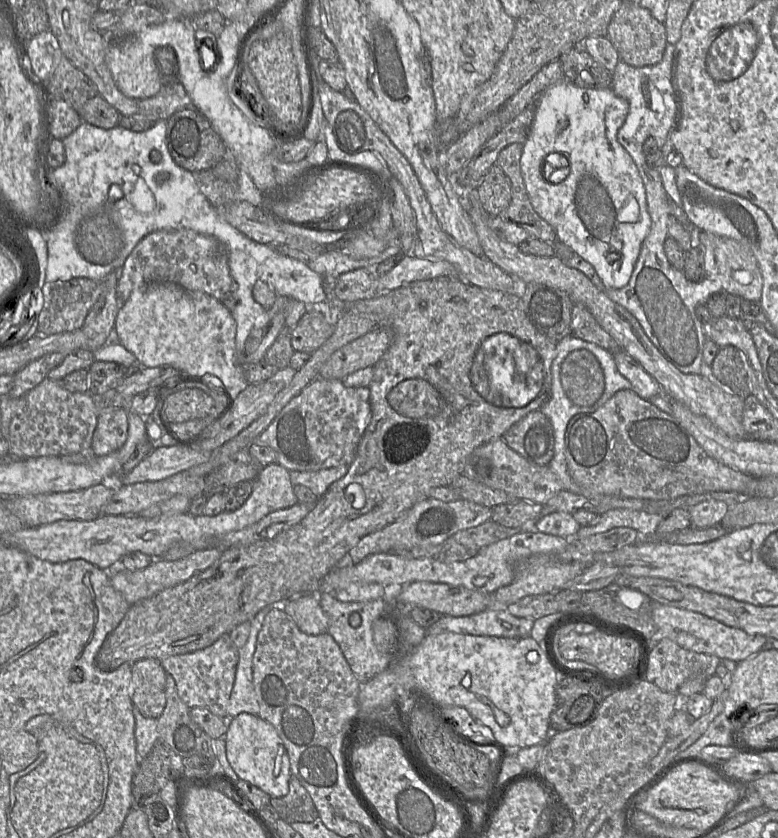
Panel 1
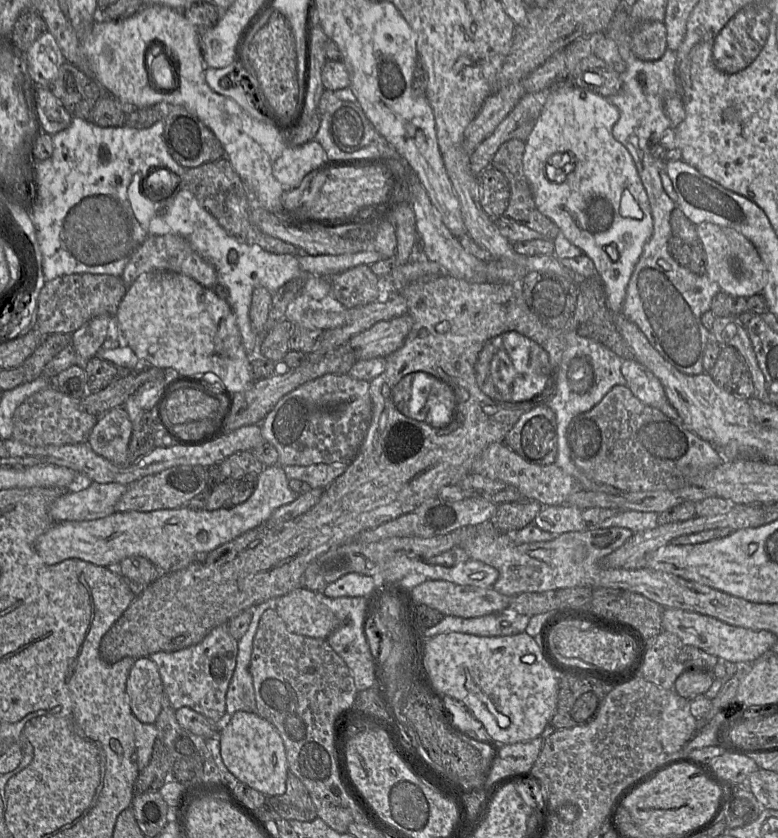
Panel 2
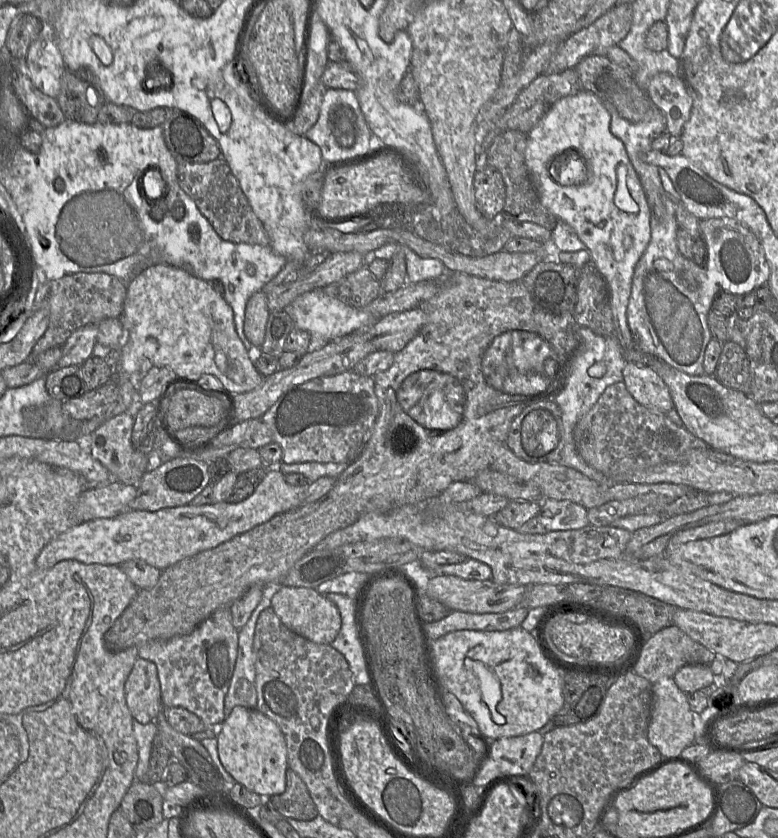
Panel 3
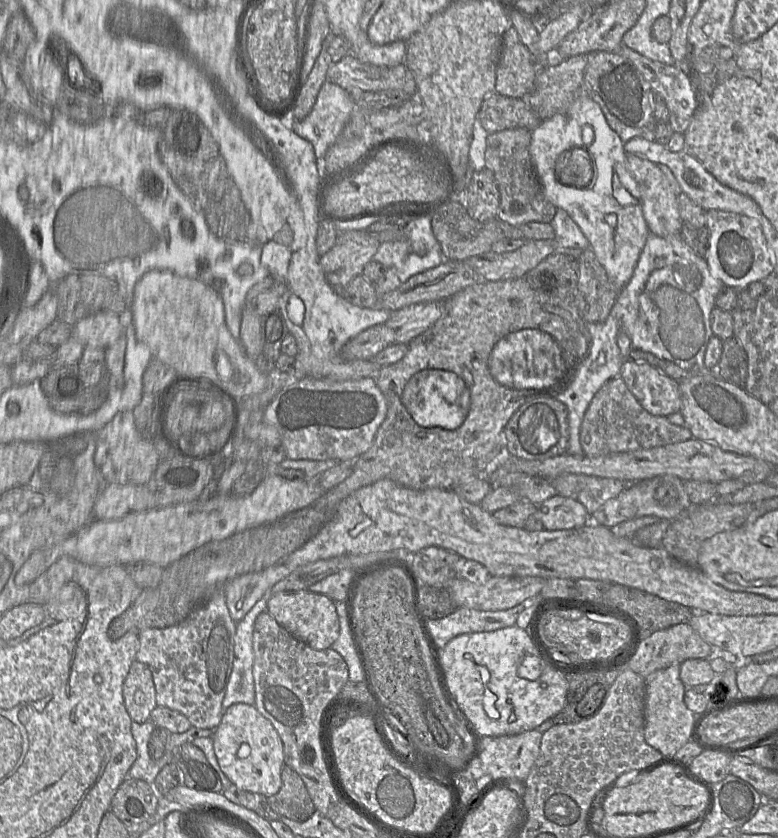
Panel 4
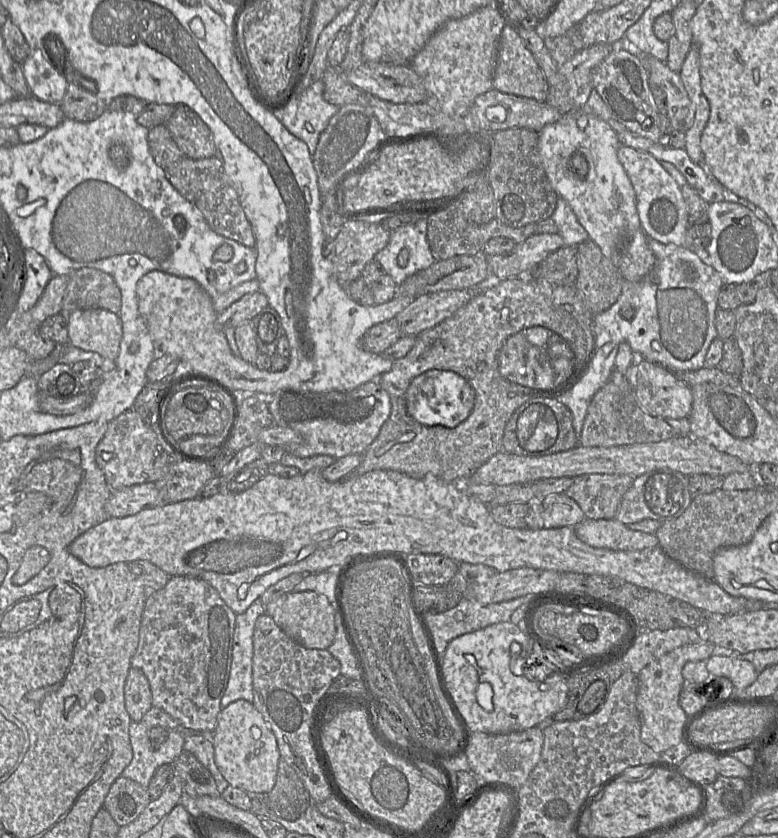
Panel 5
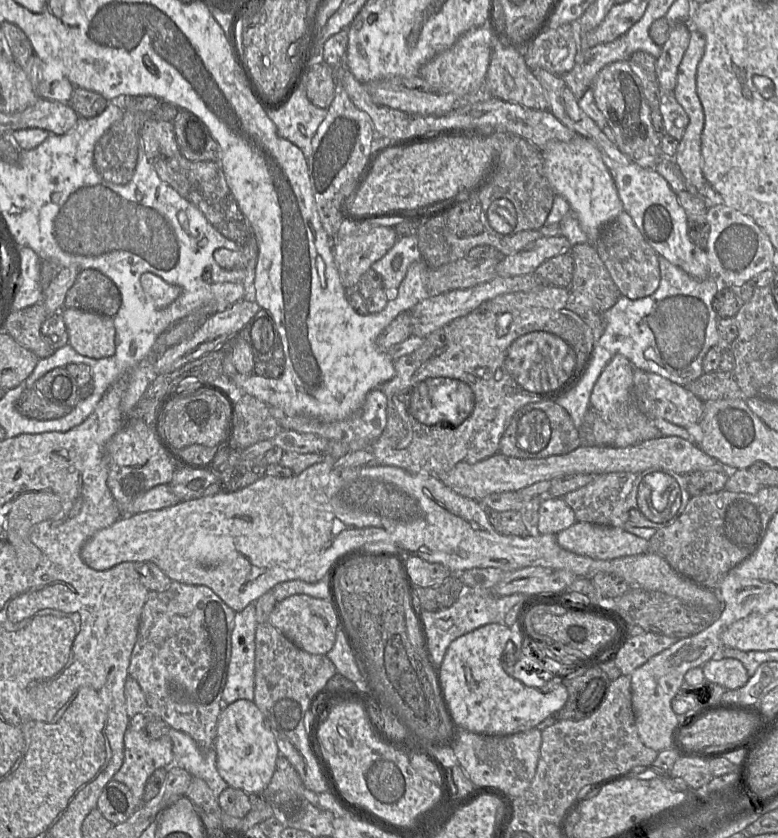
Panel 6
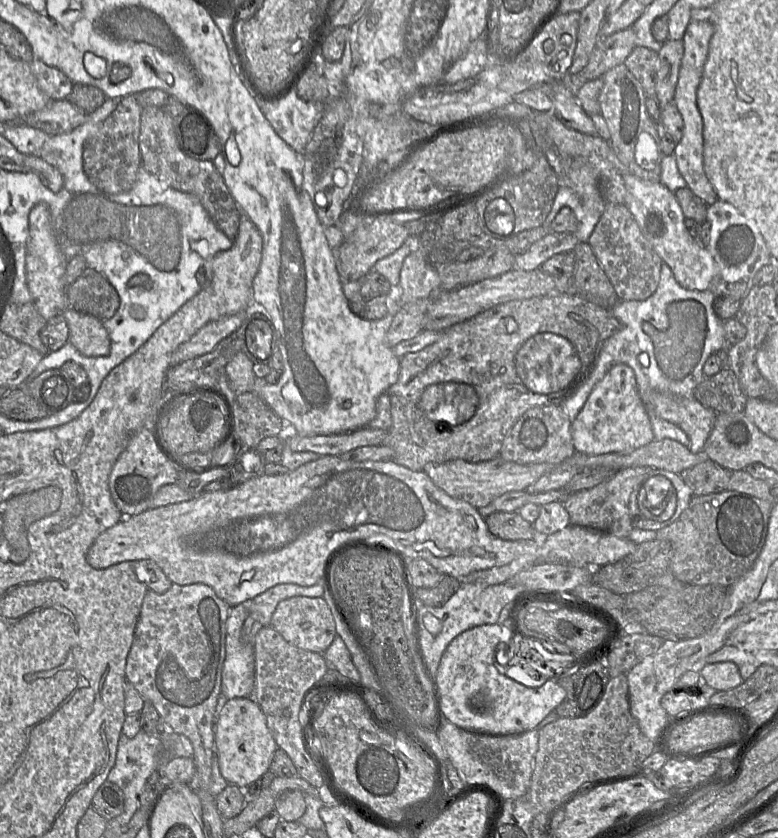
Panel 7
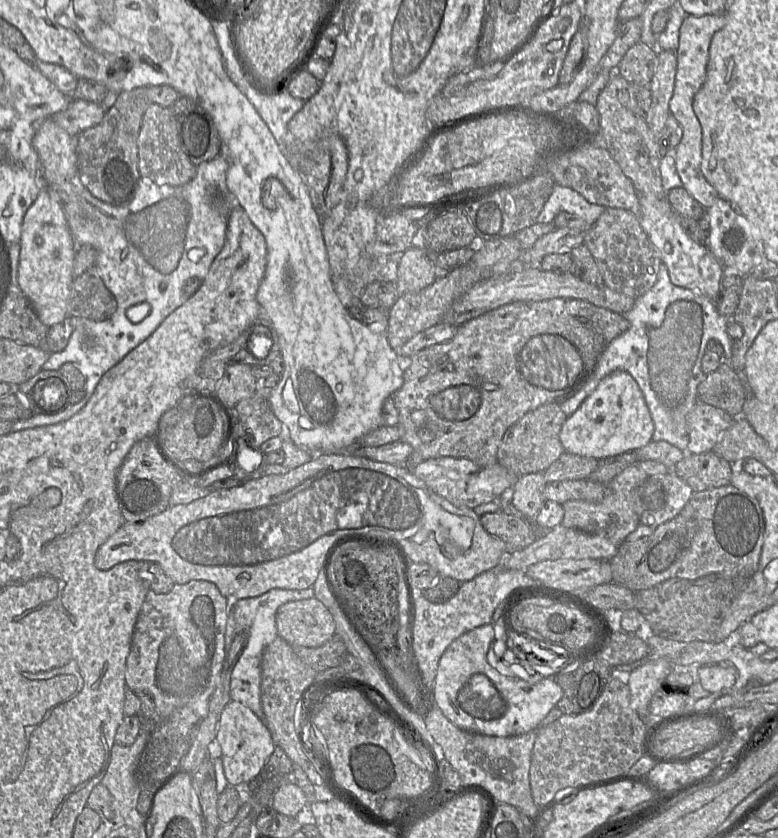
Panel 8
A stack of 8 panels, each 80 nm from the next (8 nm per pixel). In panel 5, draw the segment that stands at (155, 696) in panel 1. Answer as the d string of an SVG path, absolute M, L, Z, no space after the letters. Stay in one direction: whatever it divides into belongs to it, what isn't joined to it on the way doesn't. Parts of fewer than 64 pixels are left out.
M131 667L124 687L125 707L133 722L141 722L152 706L152 693L144 673Z

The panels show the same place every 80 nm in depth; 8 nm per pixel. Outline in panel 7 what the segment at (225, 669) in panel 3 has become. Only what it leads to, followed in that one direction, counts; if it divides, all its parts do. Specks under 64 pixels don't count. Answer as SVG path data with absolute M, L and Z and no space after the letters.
M172 584L163 594L148 589L127 656L126 680L134 685L144 701L150 701L154 705L168 730L184 735L192 743L195 774L189 786L193 792L210 791L212 760L215 754L215 725L220 714L216 712L216 707L222 687L222 671L226 656L226 622L229 612L230 606L206 584Z

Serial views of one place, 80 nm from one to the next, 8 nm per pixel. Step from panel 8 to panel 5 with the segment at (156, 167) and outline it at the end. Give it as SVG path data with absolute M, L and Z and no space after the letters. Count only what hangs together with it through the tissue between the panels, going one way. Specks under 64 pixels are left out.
M166 124L149 129L148 144L154 161L164 171L169 182L185 199L200 210L209 226L217 234L249 248L256 248L256 238L252 226L218 157L189 158L179 149Z

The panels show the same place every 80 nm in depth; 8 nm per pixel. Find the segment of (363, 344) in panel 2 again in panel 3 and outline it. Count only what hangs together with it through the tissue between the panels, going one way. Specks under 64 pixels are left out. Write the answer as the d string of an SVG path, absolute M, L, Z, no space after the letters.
M423 307L388 314L373 323L367 330L377 350L392 353L401 351L419 332L427 320Z

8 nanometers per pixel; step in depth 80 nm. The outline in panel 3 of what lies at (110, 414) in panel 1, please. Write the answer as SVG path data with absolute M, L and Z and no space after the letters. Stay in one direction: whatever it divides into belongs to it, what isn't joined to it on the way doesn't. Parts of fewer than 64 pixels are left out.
M118 414L92 432L84 444L94 459L104 465L114 479L123 484L137 485L143 475L149 470L149 457L137 451L131 441L135 417L128 414Z

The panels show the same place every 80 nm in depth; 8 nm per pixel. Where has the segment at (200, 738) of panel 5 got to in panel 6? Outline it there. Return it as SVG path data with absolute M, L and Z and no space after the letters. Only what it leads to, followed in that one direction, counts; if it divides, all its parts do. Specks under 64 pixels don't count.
M172 728L167 735L173 744L174 765L203 779L218 798L228 784L218 772L215 749L202 750L189 735Z

